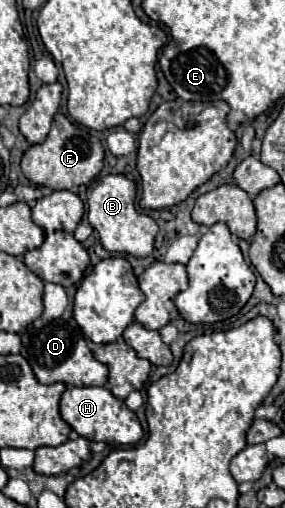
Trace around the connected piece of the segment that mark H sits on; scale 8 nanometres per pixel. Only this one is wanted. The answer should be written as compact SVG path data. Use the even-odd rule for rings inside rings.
M68 388L60 400L60 414L62 418L76 430L82 438L106 444L136 444L142 438L142 426L132 410L126 404L112 396L106 388Z

